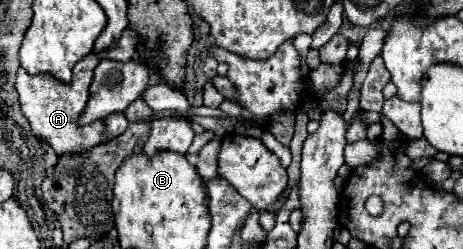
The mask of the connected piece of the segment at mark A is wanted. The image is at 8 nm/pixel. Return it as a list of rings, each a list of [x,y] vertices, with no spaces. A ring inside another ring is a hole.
[[[87,54],[75,66],[75,80],[71,84],[59,84],[59,80],[51,80],[51,76],[31,76],[19,68],[17,72],[17,92],[23,116],[29,120],[31,130],[37,140],[47,142],[59,156],[85,152],[87,148],[99,146],[105,140],[105,122],[95,120],[87,126],[79,124],[79,116],[89,100],[89,86],[93,80],[93,70],[99,64],[99,56]]]

